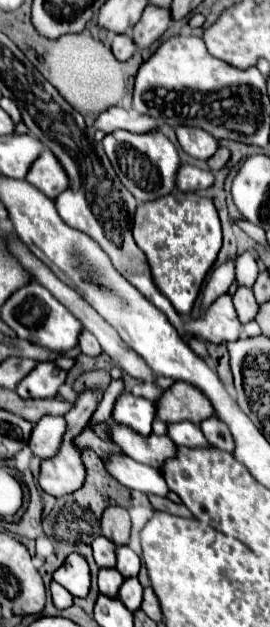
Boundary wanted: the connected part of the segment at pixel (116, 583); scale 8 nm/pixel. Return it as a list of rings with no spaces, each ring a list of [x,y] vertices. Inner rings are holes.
[[[101,568],[99,570],[99,590],[101,590],[101,594],[117,596],[123,580],[125,578],[115,568]]]

